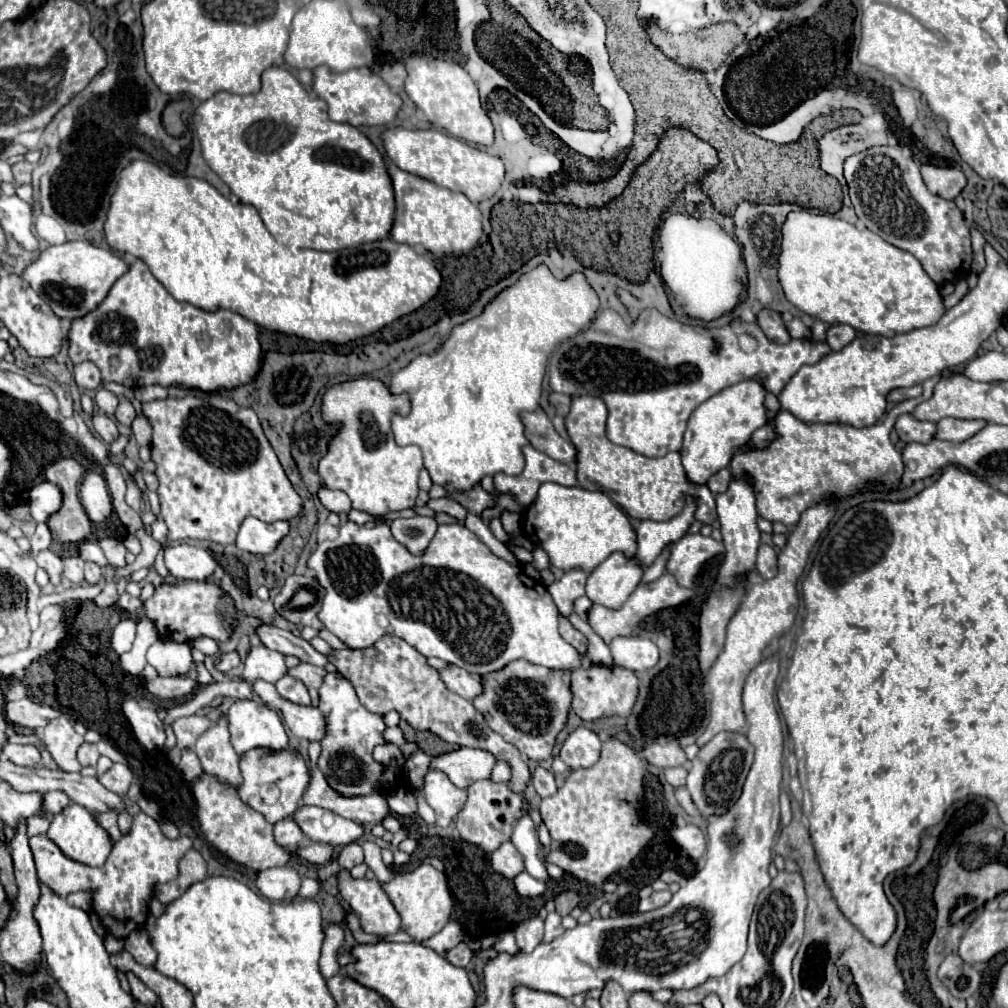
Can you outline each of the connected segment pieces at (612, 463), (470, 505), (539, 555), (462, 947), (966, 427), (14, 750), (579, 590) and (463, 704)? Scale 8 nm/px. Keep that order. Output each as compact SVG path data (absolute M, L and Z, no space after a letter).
M588 395L574 397L568 419L566 419L566 427L564 427L564 417L566 415L558 413L554 417L554 427L564 439L570 435L570 441L578 449L578 457L576 457L578 481L584 489L606 493L614 503L626 509L626 513L634 519L668 521L680 515L688 497L694 497L697 501L696 521L700 521L702 525L712 525L718 519L715 495L706 485L696 485L688 479L678 453L672 451L664 457L644 457L628 447L614 445L606 437L608 409L600 397L588 397Z
M476 485L472 491L464 491L464 493L452 493L448 495L452 499L456 499L462 507L466 507L470 513L474 515L480 515L482 511L494 507L494 497L490 493L486 493L480 485Z
M536 547L536 549L534 549L534 561L532 561L532 565L534 565L538 571L550 567L550 559L548 559L548 555L544 553L542 547Z
M458 943L454 949L450 949L450 951L446 953L446 959L448 959L452 965L456 965L456 967L466 967L472 957L474 957L474 953L472 953L472 949L470 949L466 943Z
M946 417L938 423L938 439L946 439L946 441L954 441L960 443L964 439L970 439L972 435L976 435L976 431L980 431L986 425L986 421L978 419L978 421L966 421L966 419L954 419L954 417Z
M8 743L2 753L16 765L22 767L34 767L40 763L40 751L34 745L12 745Z
M572 569L572 571L564 573L562 579L548 585L548 593L552 595L560 615L564 615L566 619L574 613L574 601L584 595L586 577L588 577L588 573L584 573L580 569Z
M384 635L368 649L332 649L328 659L336 665L338 673L348 677L356 687L360 703L378 715L388 711L398 711L404 721L414 729L424 729L436 733L446 743L460 747L478 747L490 751L500 761L512 765L510 787L514 791L524 791L530 781L528 759L508 741L504 741L496 731L484 723L484 715L472 707L472 701L448 691L438 671L426 663L426 657L420 655L412 645L396 635Z

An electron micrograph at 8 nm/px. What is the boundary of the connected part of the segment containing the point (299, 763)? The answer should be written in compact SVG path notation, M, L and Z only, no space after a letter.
M252 749L240 759L240 769L242 769L242 787L238 789L240 799L254 811L262 813L266 821L278 823L280 819L286 819L300 807L302 793L310 783L310 773L306 767L306 761L296 755L290 749L284 749L280 753L272 753L268 749Z

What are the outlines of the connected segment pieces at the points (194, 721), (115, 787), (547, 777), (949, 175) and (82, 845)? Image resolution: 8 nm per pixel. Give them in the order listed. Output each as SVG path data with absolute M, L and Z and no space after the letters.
M190 715L190 717L182 717L174 721L174 733L178 737L178 747L194 747L196 739L208 729L212 727L212 721L208 717L198 717L198 715Z
M114 763L114 765L112 765L104 775L100 775L98 779L100 779L100 783L102 783L106 789L110 789L110 791L114 791L114 793L118 793L118 795L126 795L130 783L134 781L134 775L132 775L132 771L130 771L128 765Z
M536 767L532 771L532 785L536 789L536 793L544 799L544 797L550 797L556 793L556 781L554 781L554 773L544 769L544 767Z
M922 165L922 179L930 193L944 199L954 199L966 187L966 175L958 167Z
M70 803L64 811L60 811L58 815L52 817L48 837L62 849L62 853L66 857L86 863L90 867L104 865L104 861L108 859L110 849L112 849L112 841L110 841L110 835L106 833L106 829L96 821L94 813L90 813L86 807L82 807L78 803Z

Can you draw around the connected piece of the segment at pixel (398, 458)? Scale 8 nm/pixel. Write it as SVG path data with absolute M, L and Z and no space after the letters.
M362 377L356 381L348 381L342 385L336 385L326 391L322 399L322 415L328 423L338 423L340 431L330 441L328 453L320 459L318 473L328 489L340 489L344 491L350 501L352 509L370 513L370 515L384 515L392 511L402 511L408 507L414 507L416 495L418 495L418 473L422 469L422 451L418 447L398 447L390 429L390 419L394 411L400 411L406 415L410 411L410 399L408 395L392 395L388 387L370 377Z

